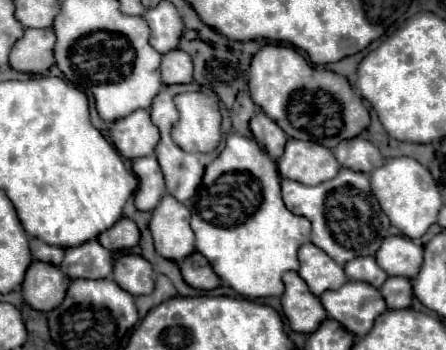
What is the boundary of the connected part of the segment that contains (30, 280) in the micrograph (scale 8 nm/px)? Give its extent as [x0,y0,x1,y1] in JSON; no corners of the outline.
[22,261,70,311]

